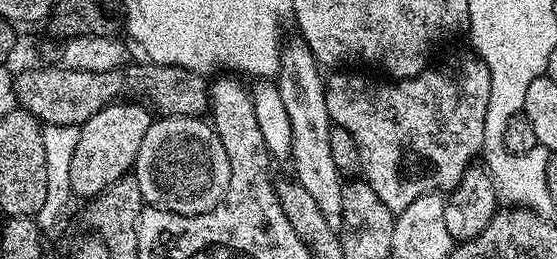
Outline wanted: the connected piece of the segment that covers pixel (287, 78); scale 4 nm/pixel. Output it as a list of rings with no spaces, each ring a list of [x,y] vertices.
[[[301,39],[287,40],[283,44],[282,67],[276,78],[276,84],[281,98],[284,99],[288,118],[292,123],[290,157],[292,162],[294,161],[293,176],[302,184],[304,191],[311,193],[312,199],[320,207],[324,219],[328,219],[328,227],[341,230],[340,199],[342,198],[344,177],[338,172],[336,162],[332,160],[332,150],[328,144],[328,131],[332,122],[328,115],[324,73],[305,41]]]

